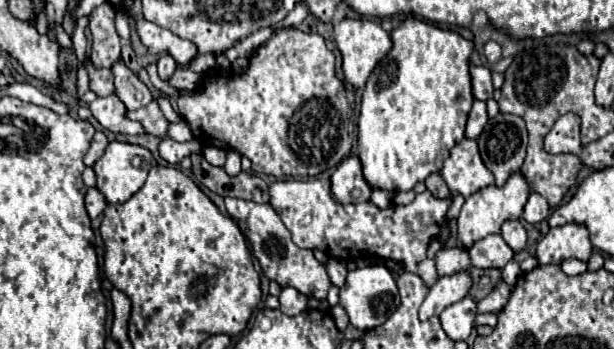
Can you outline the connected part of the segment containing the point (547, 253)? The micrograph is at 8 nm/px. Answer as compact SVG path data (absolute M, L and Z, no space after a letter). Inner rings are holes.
M565 224L551 228L543 240L537 244L539 264L561 264L567 258L589 260L593 246L589 242L589 232L579 224Z

